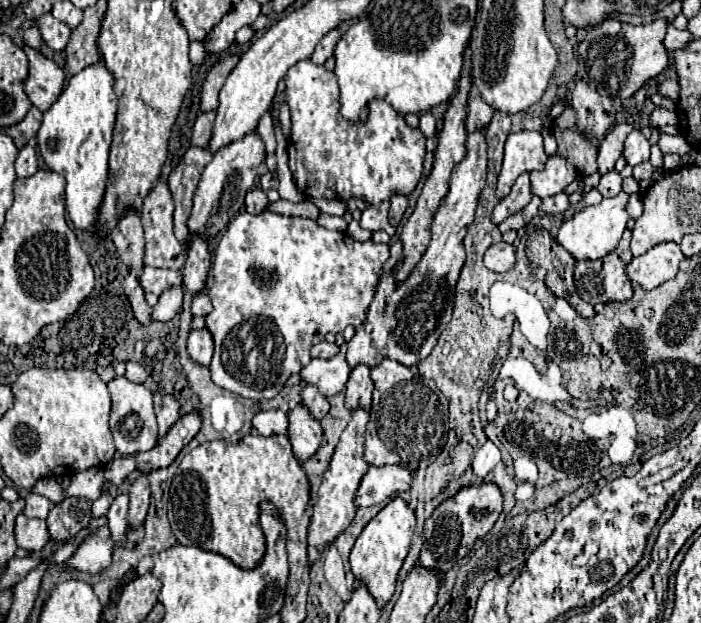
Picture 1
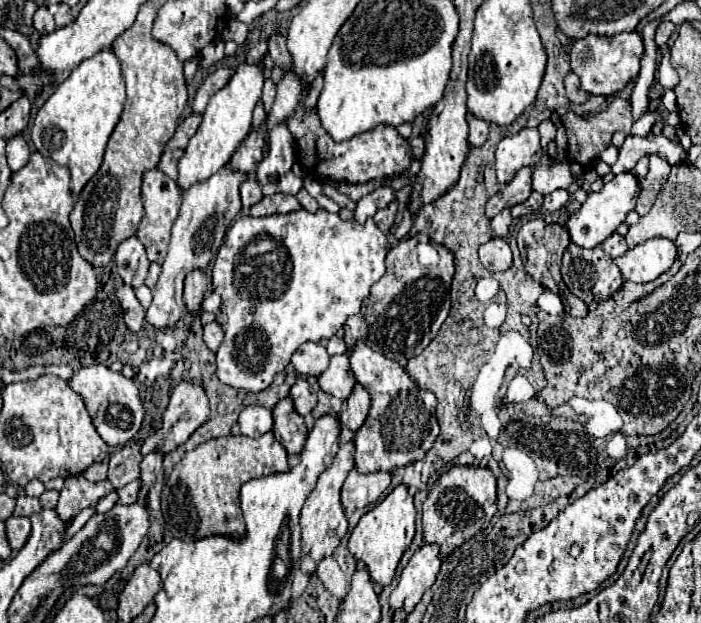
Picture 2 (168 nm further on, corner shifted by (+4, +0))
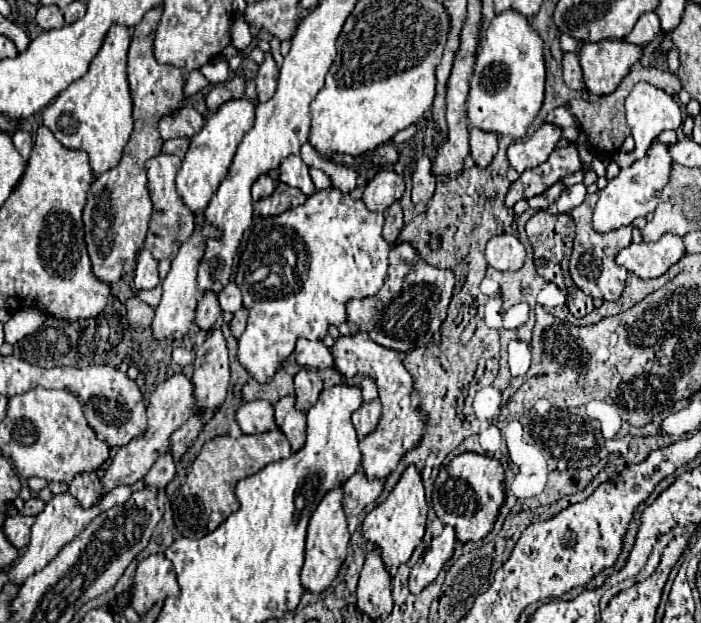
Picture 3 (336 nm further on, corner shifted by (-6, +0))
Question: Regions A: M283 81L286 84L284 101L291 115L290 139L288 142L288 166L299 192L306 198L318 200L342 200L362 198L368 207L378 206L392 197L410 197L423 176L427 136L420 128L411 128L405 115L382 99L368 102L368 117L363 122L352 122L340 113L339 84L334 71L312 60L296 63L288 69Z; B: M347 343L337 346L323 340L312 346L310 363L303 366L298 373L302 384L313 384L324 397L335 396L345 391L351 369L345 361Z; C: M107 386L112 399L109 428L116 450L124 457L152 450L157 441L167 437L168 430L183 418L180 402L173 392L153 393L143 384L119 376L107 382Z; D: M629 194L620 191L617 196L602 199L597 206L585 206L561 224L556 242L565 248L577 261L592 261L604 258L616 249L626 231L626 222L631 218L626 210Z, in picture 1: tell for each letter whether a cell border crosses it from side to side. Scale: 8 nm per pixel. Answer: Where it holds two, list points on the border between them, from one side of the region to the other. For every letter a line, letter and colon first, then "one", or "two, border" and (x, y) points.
A: one
B: two, border (339, 347), (332, 357), (311, 357)
C: two, border (153, 393), (152, 406), (158, 428), (156, 431), (158, 439)
D: one

